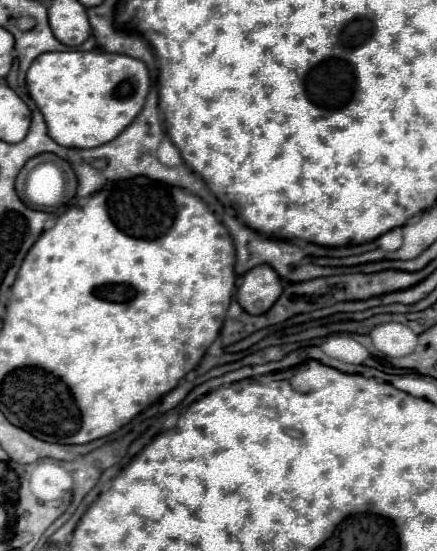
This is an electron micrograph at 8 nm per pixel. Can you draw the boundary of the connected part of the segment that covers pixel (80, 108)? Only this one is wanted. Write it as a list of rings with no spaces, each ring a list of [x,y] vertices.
[[[44,52],[26,74],[32,100],[40,108],[50,138],[66,148],[96,148],[118,136],[144,106],[150,74],[142,60],[110,52]]]

